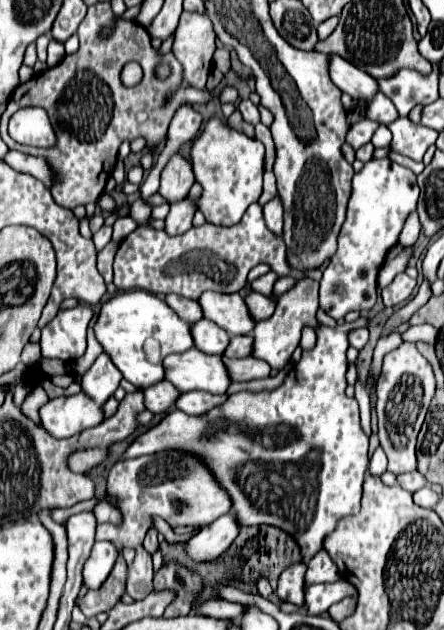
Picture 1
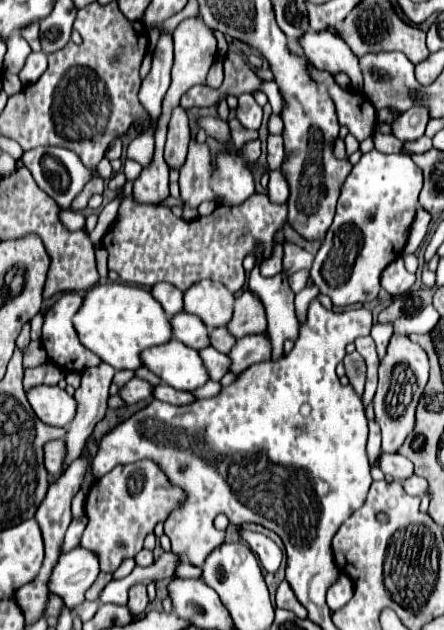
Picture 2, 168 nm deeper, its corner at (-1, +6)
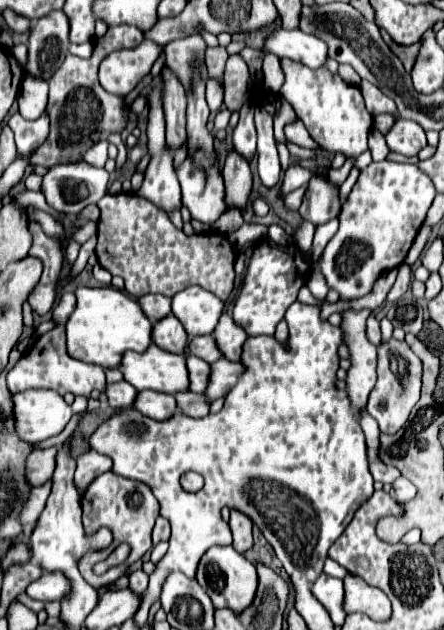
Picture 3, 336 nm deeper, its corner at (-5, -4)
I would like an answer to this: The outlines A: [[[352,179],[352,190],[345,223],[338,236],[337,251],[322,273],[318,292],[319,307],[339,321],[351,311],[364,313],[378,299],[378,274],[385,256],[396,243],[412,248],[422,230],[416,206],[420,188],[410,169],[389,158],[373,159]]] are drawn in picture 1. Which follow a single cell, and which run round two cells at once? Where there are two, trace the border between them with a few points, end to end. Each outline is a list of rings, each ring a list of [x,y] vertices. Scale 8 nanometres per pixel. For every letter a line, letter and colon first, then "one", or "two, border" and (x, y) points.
A: two, border (415, 210), (407, 216), (400, 228), (397, 237), (398, 242)

